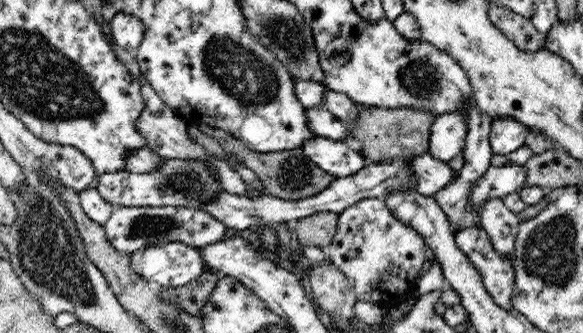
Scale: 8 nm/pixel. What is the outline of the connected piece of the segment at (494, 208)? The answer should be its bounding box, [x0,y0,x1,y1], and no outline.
[480,198,522,257]

